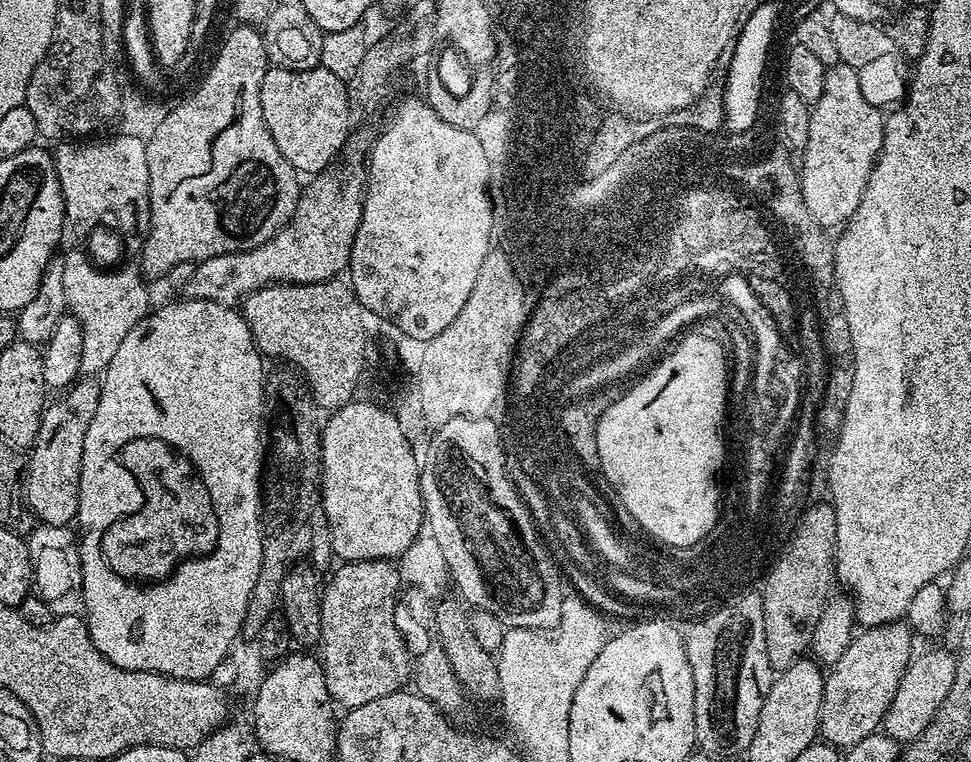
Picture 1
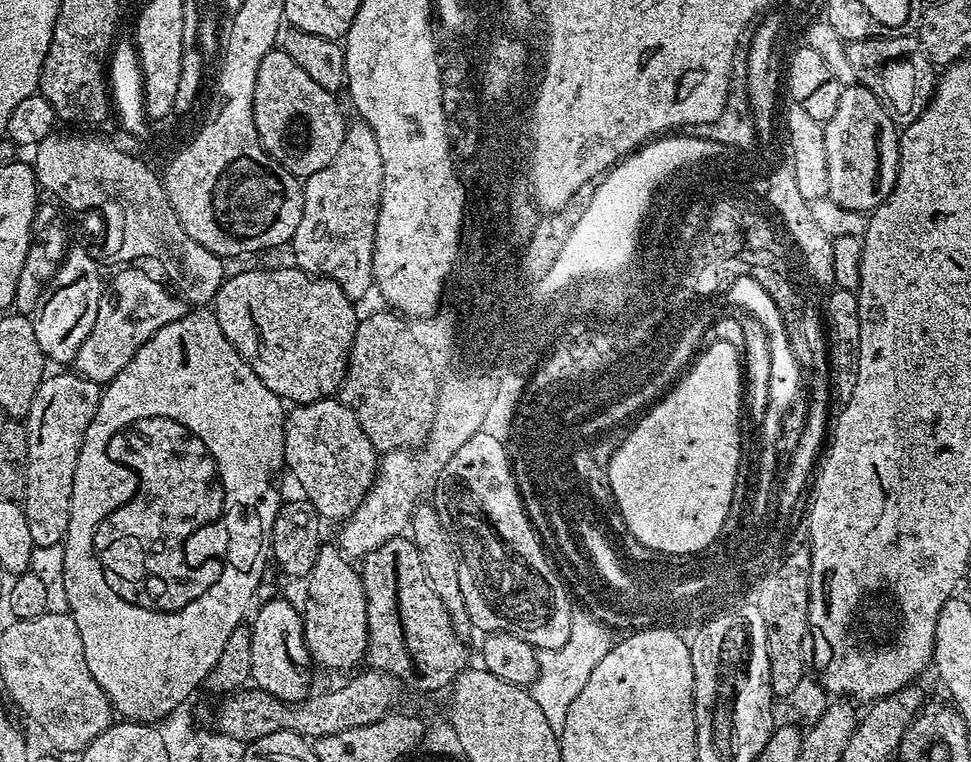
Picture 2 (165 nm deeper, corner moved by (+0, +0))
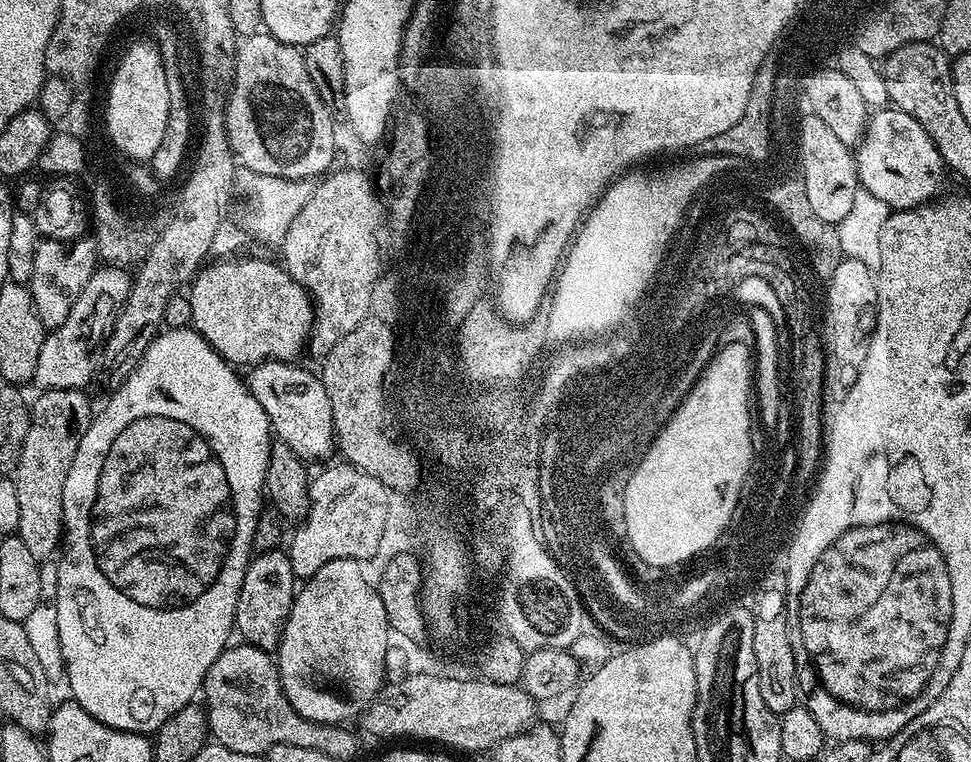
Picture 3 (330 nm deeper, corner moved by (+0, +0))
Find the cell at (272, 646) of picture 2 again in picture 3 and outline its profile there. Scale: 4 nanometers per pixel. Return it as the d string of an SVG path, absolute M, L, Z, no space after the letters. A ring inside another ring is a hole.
M287 551L261 552L248 561L246 578L238 594L235 631L245 644L265 650L275 649L284 632L284 622L288 619L292 602L296 599L298 580L292 571L292 560Z

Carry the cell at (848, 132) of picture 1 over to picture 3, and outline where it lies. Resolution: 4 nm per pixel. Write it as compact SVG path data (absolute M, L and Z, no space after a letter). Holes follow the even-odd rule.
M885 106L868 117L868 129L855 149L856 173L861 189L878 198L889 210L919 208L941 195L946 165L938 146L910 114Z

